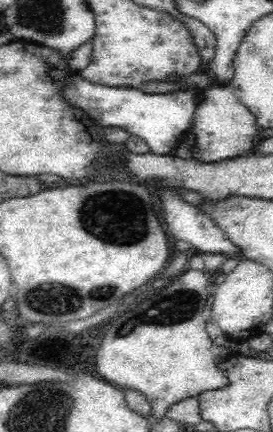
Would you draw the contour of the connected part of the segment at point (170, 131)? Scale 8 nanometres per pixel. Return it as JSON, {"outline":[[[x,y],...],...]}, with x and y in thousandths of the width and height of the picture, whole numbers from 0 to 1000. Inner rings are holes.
{"outline":[[[289,171],[253,176],[227,197],[227,222],[267,248],[300,252],[326,266],[363,294],[436,294],[487,313],[513,317],[546,340],[553,352],[582,359],[626,354],[663,329],[678,326],[678,313],[692,296],[707,294],[711,262],[725,238],[729,206],[700,201],[689,208],[659,206],[608,215],[535,215],[498,204],[418,204],[341,194],[304,183]]]}

